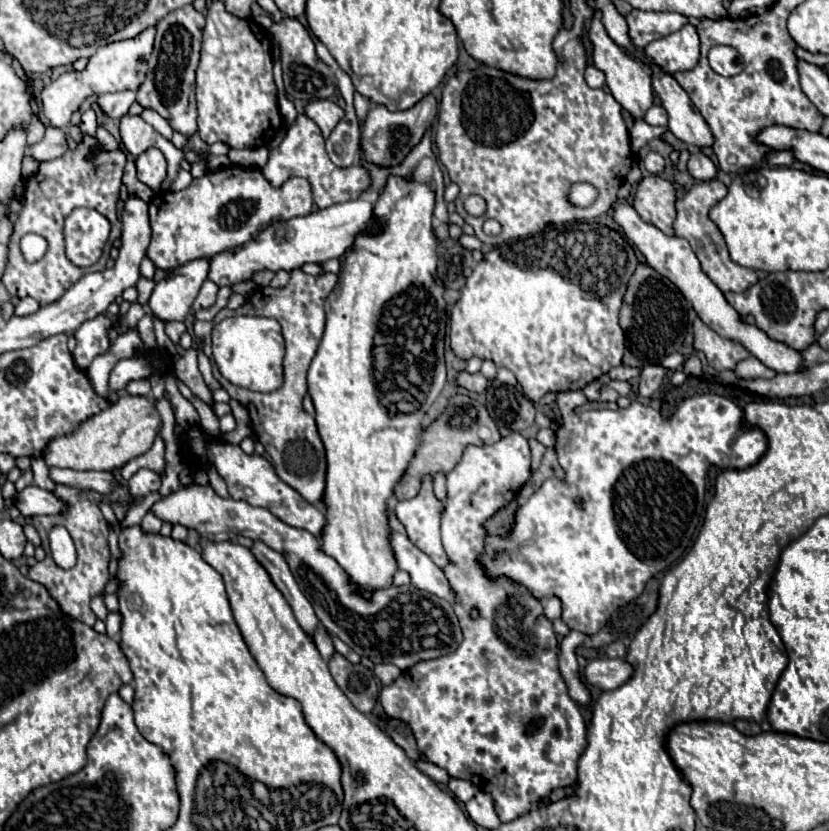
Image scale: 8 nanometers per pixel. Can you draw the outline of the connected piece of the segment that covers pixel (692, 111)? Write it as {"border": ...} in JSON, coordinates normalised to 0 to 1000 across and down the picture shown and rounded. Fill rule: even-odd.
{"border":[[[786,78],[786,83],[789,112],[796,117],[799,129],[806,134],[806,155],[830,174],[859,177],[861,162],[849,141],[835,126],[830,112],[820,107],[818,97],[811,90],[799,88],[796,83],[791,83],[791,78]]]}

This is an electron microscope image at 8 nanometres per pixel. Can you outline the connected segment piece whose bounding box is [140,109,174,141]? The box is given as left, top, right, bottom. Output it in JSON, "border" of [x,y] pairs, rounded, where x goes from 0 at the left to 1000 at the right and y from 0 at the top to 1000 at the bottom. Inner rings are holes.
{"border":[[[174,131],[171,136],[169,136],[169,141],[176,146],[176,148],[181,148],[195,165],[200,165],[203,170],[207,167],[207,153],[203,150],[203,146],[198,146],[188,134],[183,134],[183,131]]]}

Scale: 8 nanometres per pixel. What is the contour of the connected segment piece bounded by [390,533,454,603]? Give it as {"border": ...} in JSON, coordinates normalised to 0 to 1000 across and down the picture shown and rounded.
{"border":[[[473,641],[470,651],[480,675],[480,685],[495,690],[497,704],[502,704],[504,709],[516,709],[516,714],[526,714],[528,718],[536,718],[540,726],[548,726],[545,711],[540,709],[540,697],[536,694],[533,685],[526,682],[514,665],[509,665],[485,641]]]}

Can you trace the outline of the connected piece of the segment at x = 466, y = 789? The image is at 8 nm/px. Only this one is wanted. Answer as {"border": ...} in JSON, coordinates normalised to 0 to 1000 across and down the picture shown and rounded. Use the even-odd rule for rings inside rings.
{"border":[[[543,937],[543,942],[540,942],[540,949],[555,961],[555,964],[567,964],[569,959],[572,959],[572,954],[577,952],[577,949],[572,949],[572,945],[567,942],[567,940],[557,940],[557,937]]]}

